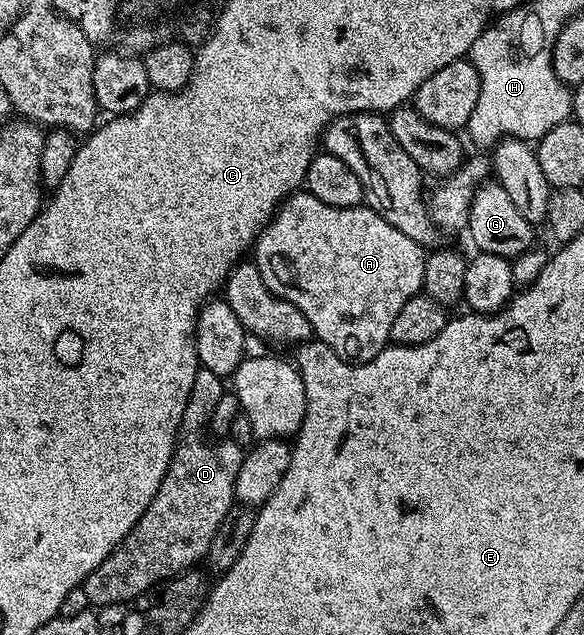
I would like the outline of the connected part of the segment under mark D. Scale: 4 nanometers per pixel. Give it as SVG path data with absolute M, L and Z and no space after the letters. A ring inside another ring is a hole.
M199 368L196 375L196 383L192 383L192 395L188 395L188 403L184 407L184 419L178 428L178 444L174 447L174 454L170 460L168 471L152 499L148 503L148 511L140 515L136 527L128 531L126 538L114 548L92 571L86 576L84 588L91 606L101 607L112 603L134 603L137 602L141 593L146 593L156 585L162 584L193 570L197 561L201 562L210 550L212 539L224 523L228 511L236 503L234 488L236 487L236 475L240 475L240 463L244 456L243 446L229 439L219 440L218 445L210 445L211 438L208 436L210 413L220 403L224 392L223 378L217 377L212 371Z

